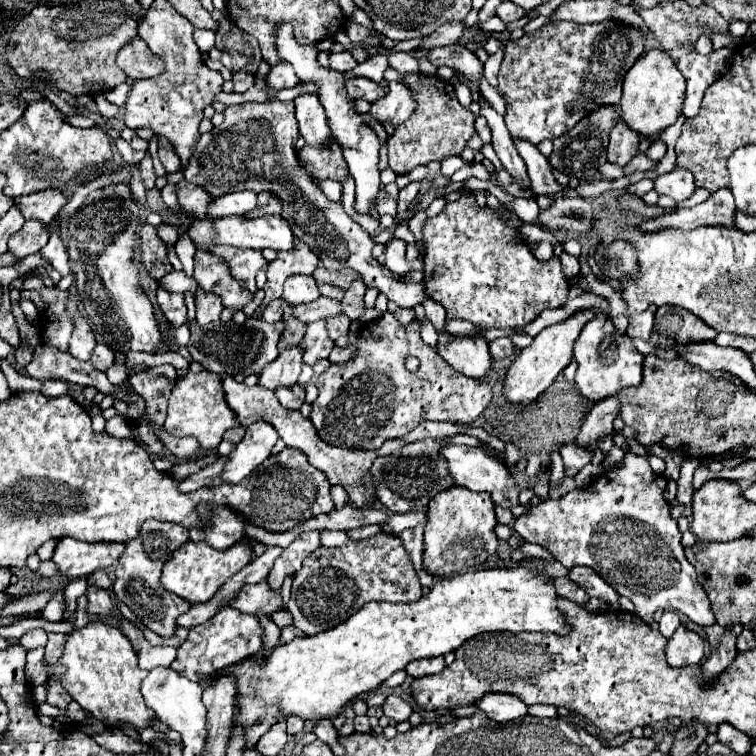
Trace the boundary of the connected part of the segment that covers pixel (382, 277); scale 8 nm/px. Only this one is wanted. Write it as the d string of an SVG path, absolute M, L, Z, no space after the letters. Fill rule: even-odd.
M267 101L267 103L241 103L231 105L223 111L225 121L213 131L201 135L193 157L187 163L185 179L203 187L213 197L235 191L269 191L275 197L281 197L283 209L281 217L289 221L293 235L303 239L321 263L329 271L341 267L351 267L363 275L363 281L369 287L377 287L387 299L395 301L401 307L415 307L426 298L424 283L405 281L389 273L387 267L379 265L371 257L373 239L365 233L343 209L341 203L329 201L319 185L305 173L297 161L295 141L299 139L297 119L293 115L293 103L287 101Z

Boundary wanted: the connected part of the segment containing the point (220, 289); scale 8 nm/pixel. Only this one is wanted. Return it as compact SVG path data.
M197 251L193 259L195 259L193 269L195 281L199 283L201 289L221 297L221 301L225 301L225 307L239 311L249 301L253 301L253 293L241 289L241 285L229 275L225 261L207 251Z

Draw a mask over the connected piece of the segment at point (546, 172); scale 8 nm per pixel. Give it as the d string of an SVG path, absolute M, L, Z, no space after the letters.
M513 139L513 141L515 141L517 153L521 155L521 159L527 165L527 171L531 177L531 189L537 195L553 195L553 193L561 191L563 187L557 185L547 157L543 157L539 153L539 149L535 145L529 145L527 141L521 141L521 139Z

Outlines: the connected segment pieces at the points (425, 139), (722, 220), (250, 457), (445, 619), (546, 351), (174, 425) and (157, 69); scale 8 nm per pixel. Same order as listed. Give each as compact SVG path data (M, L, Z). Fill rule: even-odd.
M401 75L405 85L413 91L417 99L417 109L413 115L401 123L395 135L387 141L389 145L389 167L403 175L417 165L425 165L429 161L441 161L451 155L461 155L467 139L475 133L475 117L469 109L463 109L455 97L455 89L449 81L433 75Z
M719 189L701 205L695 205L691 209L679 207L675 213L639 223L637 229L641 233L655 233L663 229L695 229L701 225L731 227L735 211L737 207L733 201L733 193L729 189Z
M253 423L247 427L247 433L229 455L229 461L223 471L225 483L239 483L243 481L253 469L257 469L269 455L273 445L277 443L279 435L269 423Z
M495 567L483 571L469 571L455 575L443 581L437 581L427 595L415 603L369 603L363 605L349 621L313 637L297 637L287 645L279 645L273 653L259 665L255 661L241 661L229 669L237 679L237 707L239 719L237 725L245 727L245 745L255 745L263 733L269 731L269 725L277 717L297 715L301 719L323 719L335 717L339 709L361 693L373 691L381 681L389 679L395 671L405 669L409 661L445 655L455 651L467 639L479 633L503 632L551 632L567 635L571 627L567 625L563 613L557 609L557 593L551 585L551 577L537 569L529 567Z
M581 311L575 317L569 317L563 323L551 325L547 329L543 329L529 347L521 349L521 353L517 355L517 359L513 361L513 365L509 367L507 375L505 375L505 385L503 385L503 395L507 401L511 401L513 405L529 405L533 403L553 381L555 377L573 361L573 345L575 339L579 337L583 325L587 321L591 321L591 317L595 317L597 311Z
M187 371L187 375L175 383L169 399L169 415L165 421L165 429L169 433L177 437L195 437L201 449L213 451L221 443L223 433L233 427L239 427L239 421L227 405L227 399L223 395L223 383L217 373Z
M135 37L129 45L117 55L117 65L127 73L131 81L157 77L165 71L161 57L153 55L141 37Z

